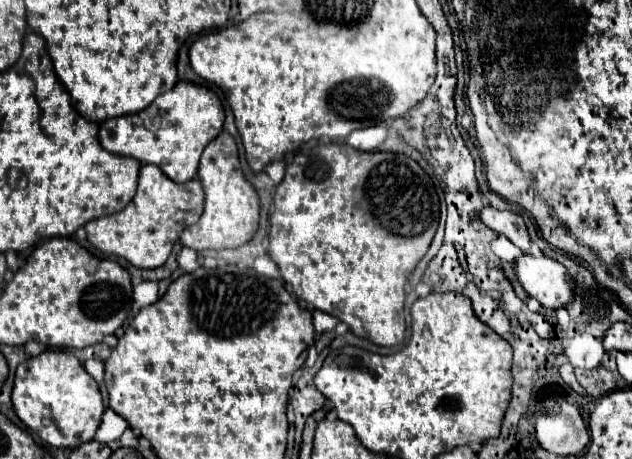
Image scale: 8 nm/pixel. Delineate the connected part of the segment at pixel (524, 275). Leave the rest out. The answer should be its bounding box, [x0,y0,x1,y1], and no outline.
[515,252,573,308]

